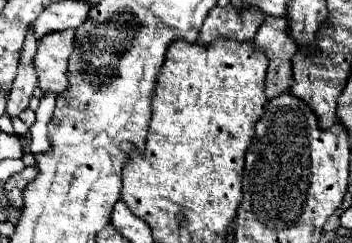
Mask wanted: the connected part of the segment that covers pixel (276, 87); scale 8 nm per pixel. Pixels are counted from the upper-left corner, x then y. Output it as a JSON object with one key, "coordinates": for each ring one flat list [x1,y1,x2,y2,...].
{"coordinates":[[267,17,259,27,253,43,269,59,269,69,265,79,267,99,287,93,293,79,291,59,297,53,297,45,293,45,295,41,287,35,287,19]]}

